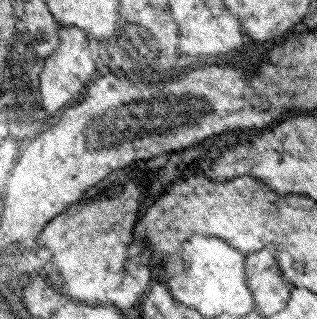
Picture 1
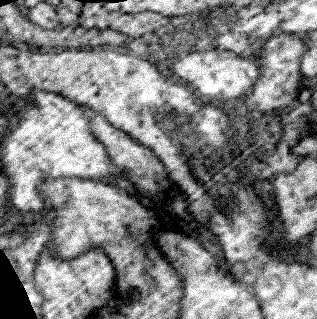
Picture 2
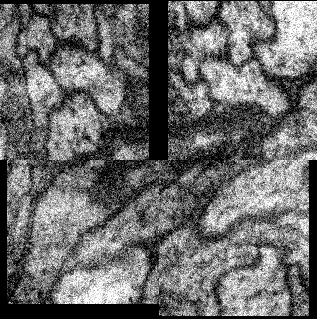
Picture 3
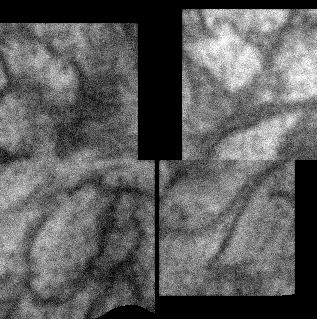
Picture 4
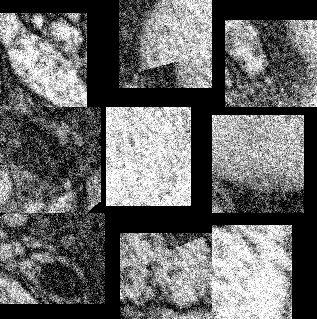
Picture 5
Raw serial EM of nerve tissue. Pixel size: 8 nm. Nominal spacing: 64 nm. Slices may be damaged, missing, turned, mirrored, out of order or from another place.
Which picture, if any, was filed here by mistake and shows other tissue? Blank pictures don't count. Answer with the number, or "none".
5

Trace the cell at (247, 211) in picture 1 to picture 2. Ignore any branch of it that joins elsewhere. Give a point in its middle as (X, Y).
(80, 217)

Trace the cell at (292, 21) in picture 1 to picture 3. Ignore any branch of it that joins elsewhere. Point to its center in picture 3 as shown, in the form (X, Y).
(305, 7)

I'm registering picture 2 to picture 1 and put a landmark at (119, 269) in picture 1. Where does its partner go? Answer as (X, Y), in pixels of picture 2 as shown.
(49, 183)

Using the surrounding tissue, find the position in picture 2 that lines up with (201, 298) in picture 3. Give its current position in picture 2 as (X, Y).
(78, 242)

